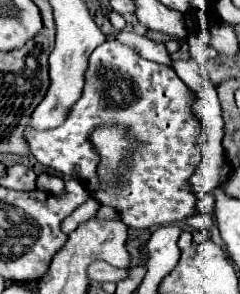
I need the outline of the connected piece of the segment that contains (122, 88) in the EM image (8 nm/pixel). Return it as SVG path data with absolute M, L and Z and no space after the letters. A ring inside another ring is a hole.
M106 40L90 56L84 92L70 108L66 122L46 132L28 128L26 140L38 162L62 172L64 176L78 178L96 200L116 208L126 226L164 226L190 218L196 212L198 198L190 190L190 178L194 176L196 166L202 162L206 138L202 134L200 120L192 112L190 98L196 98L194 92L172 68L144 60L136 48L118 40ZM104 122L128 126L130 132L142 142L132 154L130 168L126 170L128 184L106 192L96 174L98 154L88 142L90 130Z

